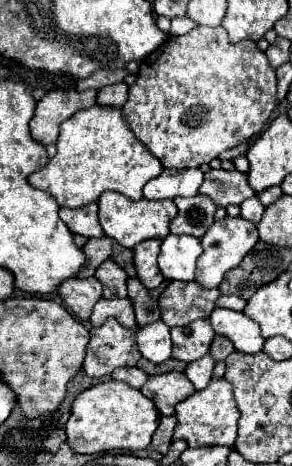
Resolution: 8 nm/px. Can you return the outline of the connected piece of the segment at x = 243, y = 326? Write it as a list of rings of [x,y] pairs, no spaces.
[[[215,307],[215,311],[209,315],[209,321],[215,333],[225,335],[233,341],[237,351],[253,355],[263,349],[265,339],[261,331],[257,323],[253,323],[253,319],[249,319],[245,313],[225,309],[225,307]]]

